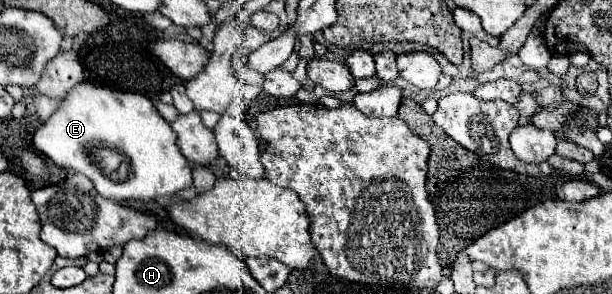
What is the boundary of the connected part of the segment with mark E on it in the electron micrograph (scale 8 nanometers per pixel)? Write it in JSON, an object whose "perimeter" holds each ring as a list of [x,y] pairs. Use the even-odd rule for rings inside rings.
{"perimeter":[[[80,81],[76,89],[70,89],[70,93],[60,101],[54,115],[36,129],[32,143],[58,167],[86,175],[102,197],[118,203],[174,195],[192,185],[188,161],[176,147],[176,133],[170,123],[162,119],[154,103],[140,93],[110,89],[94,81]],[[90,147],[124,151],[128,173],[114,179],[106,177],[90,155]]]}

